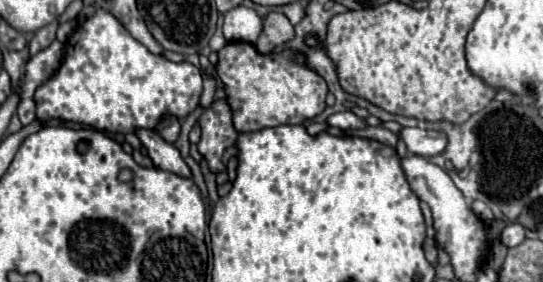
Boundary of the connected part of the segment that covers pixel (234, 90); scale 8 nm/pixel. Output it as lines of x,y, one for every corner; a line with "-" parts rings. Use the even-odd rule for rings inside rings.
228,42
218,50
216,78
222,82
226,102
232,108
238,132
256,132
284,124
302,124
326,108
328,86
324,78
306,66
306,54
290,48
260,54
250,42

